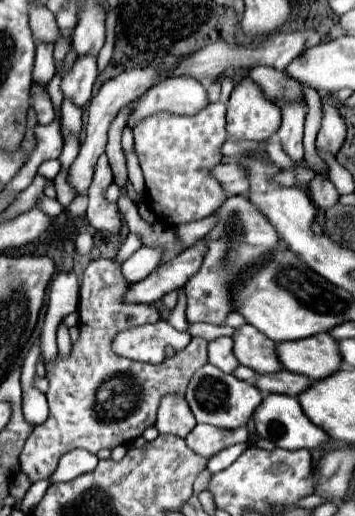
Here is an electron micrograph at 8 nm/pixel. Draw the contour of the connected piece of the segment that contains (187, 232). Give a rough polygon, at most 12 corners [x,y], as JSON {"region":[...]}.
{"region":[[213,215],[175,227],[183,249],[203,239],[215,225]]}

